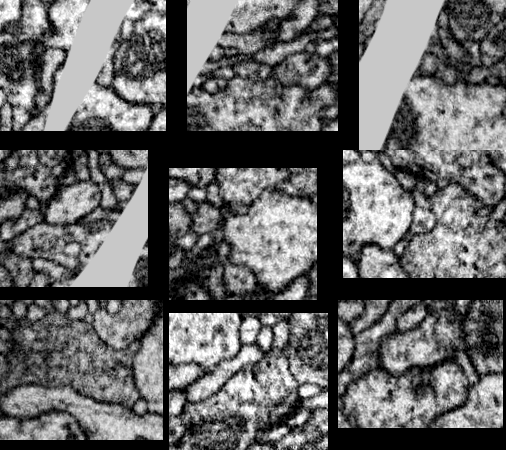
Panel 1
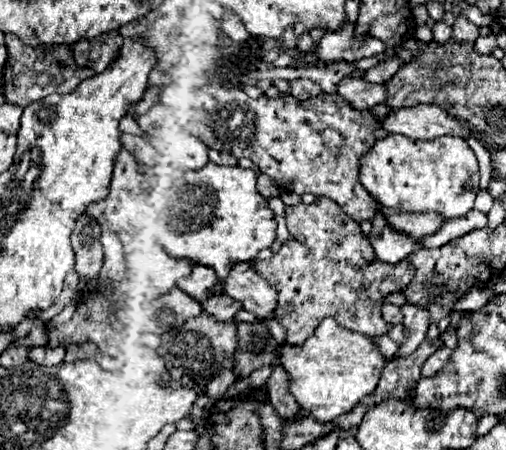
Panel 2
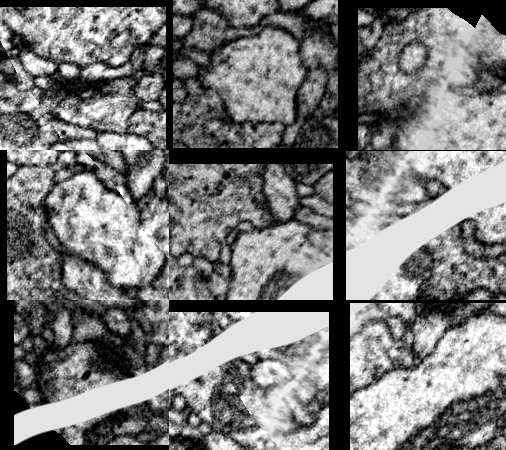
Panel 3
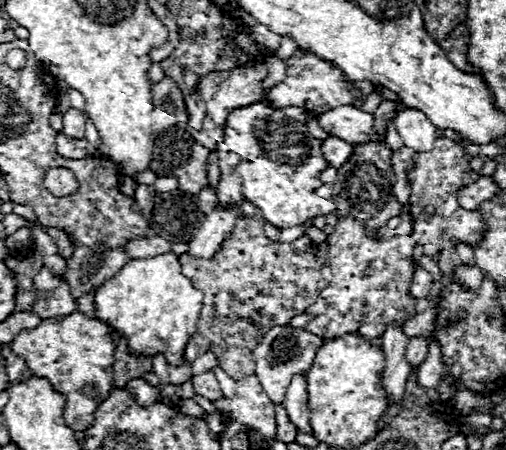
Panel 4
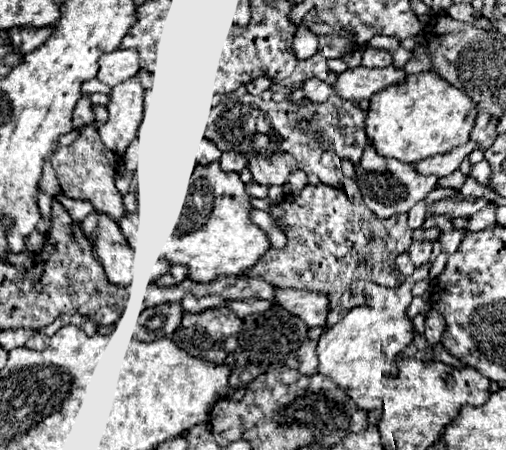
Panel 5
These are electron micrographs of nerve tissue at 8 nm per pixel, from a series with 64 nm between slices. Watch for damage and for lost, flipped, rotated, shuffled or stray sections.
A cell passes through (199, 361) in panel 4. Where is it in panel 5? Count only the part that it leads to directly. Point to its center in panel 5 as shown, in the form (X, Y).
(405, 263)

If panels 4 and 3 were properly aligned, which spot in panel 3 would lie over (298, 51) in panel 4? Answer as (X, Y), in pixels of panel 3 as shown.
(405, 359)

